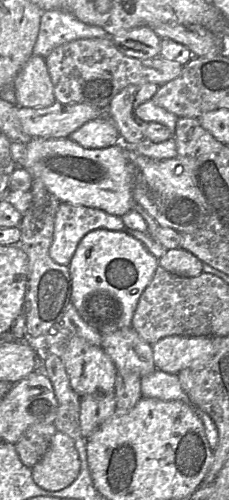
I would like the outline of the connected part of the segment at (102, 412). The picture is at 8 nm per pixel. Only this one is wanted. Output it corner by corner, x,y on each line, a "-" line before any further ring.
115,392
87,394
80,397
81,437
89,437
116,411

